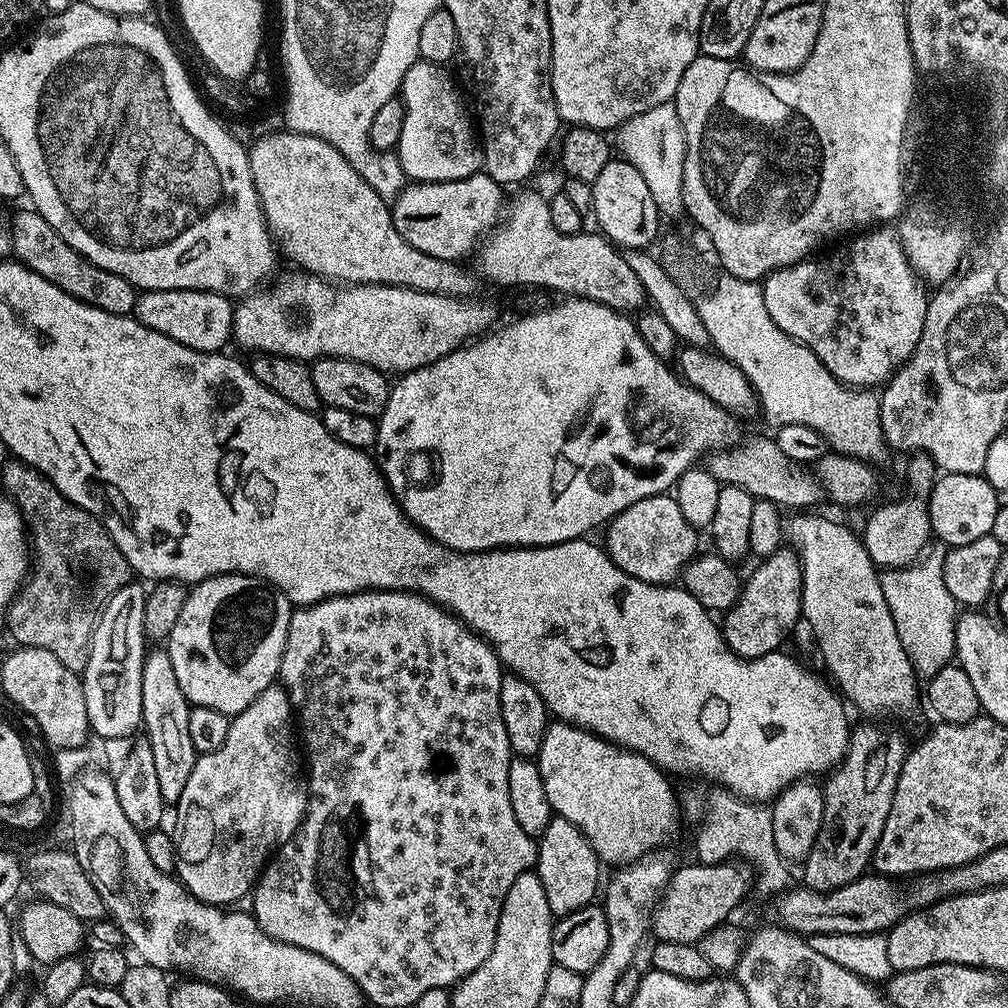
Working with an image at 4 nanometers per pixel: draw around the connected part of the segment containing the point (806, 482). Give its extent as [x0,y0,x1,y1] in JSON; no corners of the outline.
[706,435,825,510]

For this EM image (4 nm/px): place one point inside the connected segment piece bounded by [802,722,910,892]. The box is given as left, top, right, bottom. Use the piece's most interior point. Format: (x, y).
(857, 796)

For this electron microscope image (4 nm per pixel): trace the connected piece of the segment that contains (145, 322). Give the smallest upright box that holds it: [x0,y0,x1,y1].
[134,288,234,352]

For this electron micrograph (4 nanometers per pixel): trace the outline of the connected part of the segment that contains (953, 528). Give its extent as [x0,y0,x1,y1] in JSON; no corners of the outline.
[926,472,1001,548]

